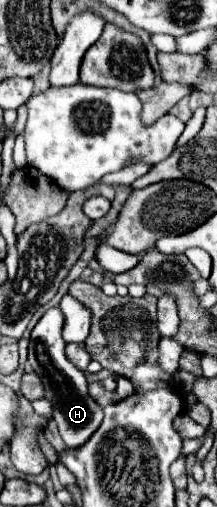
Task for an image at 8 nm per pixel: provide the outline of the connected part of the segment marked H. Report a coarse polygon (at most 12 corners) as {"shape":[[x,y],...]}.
{"shape":[[63,314],[31,332],[29,364],[65,446],[77,450],[103,410],[65,356]]}

